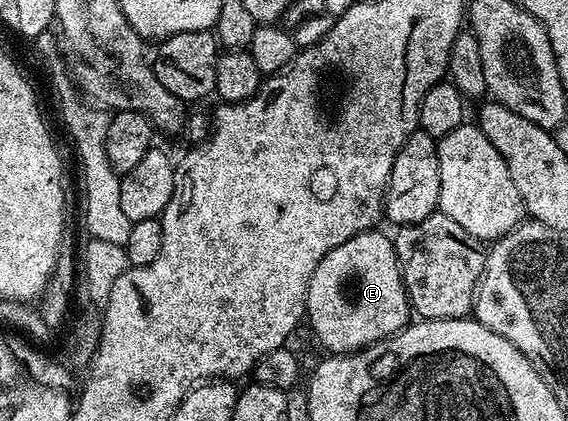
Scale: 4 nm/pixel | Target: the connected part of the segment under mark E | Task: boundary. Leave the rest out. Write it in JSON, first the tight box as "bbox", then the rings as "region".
{"bbox":[306,231,412,353],"region":[[[379,231],[362,232],[349,238],[349,242],[341,242],[341,246],[329,250],[329,254],[321,258],[309,282],[306,319],[309,324],[311,320],[311,328],[315,331],[316,338],[328,348],[326,350],[328,353],[357,352],[368,344],[376,344],[386,336],[395,335],[409,323],[409,317],[412,315],[411,302],[407,298],[407,291],[401,278],[395,245],[390,235],[386,236]]]}

